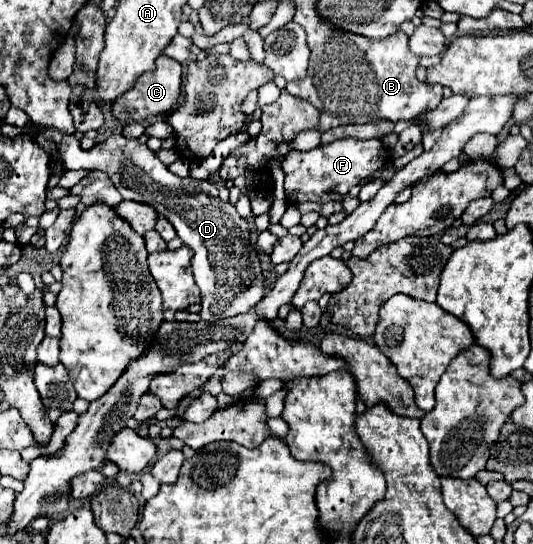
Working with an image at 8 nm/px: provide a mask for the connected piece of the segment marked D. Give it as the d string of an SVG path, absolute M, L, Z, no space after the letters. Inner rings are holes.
M47 126L35 128L47 138L53 138L65 170L105 172L125 200L145 202L153 206L159 216L165 216L173 224L177 236L195 252L191 268L195 282L201 288L203 310L199 312L199 316L203 320L213 322L219 318L249 312L257 306L257 302L261 302L261 298L265 296L265 278L261 274L259 254L249 242L247 220L239 218L235 206L223 202L217 196L215 188L209 190L209 184L205 182L193 178L183 180L175 176L147 144L141 144L137 138L127 138L123 130L115 130L109 138L105 138L101 144L95 144L91 150L83 150L73 134L59 132L57 128L51 130Z

